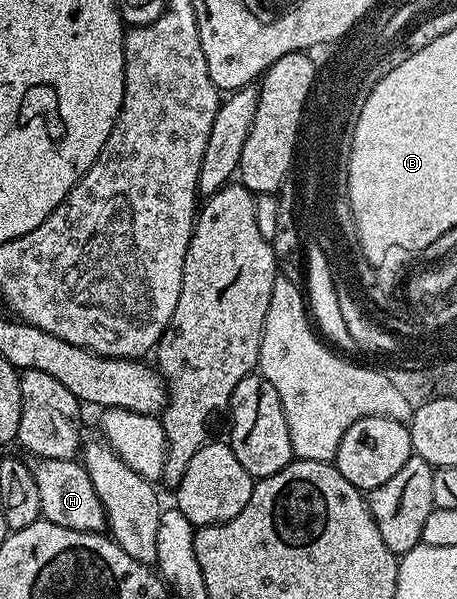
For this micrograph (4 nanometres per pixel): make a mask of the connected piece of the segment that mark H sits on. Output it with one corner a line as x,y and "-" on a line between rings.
33,458
28,461
31,474
35,474
35,486
39,486
41,514
55,526
67,526
67,530
104,533
107,528
103,502
91,486
91,478
80,459

